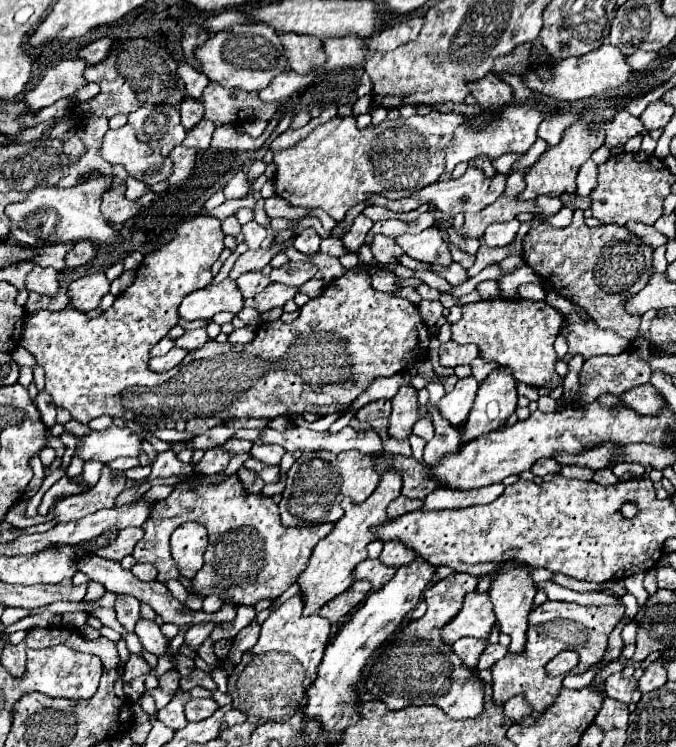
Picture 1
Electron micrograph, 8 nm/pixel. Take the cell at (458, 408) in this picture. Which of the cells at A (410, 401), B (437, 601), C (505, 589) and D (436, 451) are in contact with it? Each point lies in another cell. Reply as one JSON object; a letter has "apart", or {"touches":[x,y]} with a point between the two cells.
{"A":"apart","B":"apart","C":"apart","D":{"touches":[447,420]}}

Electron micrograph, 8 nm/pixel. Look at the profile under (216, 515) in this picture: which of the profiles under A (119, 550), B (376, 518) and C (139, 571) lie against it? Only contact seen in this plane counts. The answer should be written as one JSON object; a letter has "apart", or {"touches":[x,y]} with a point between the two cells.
{"A":{"touches":[139,541]},"B":{"touches":[312,552]},"C":{"touches":[151,564]}}

